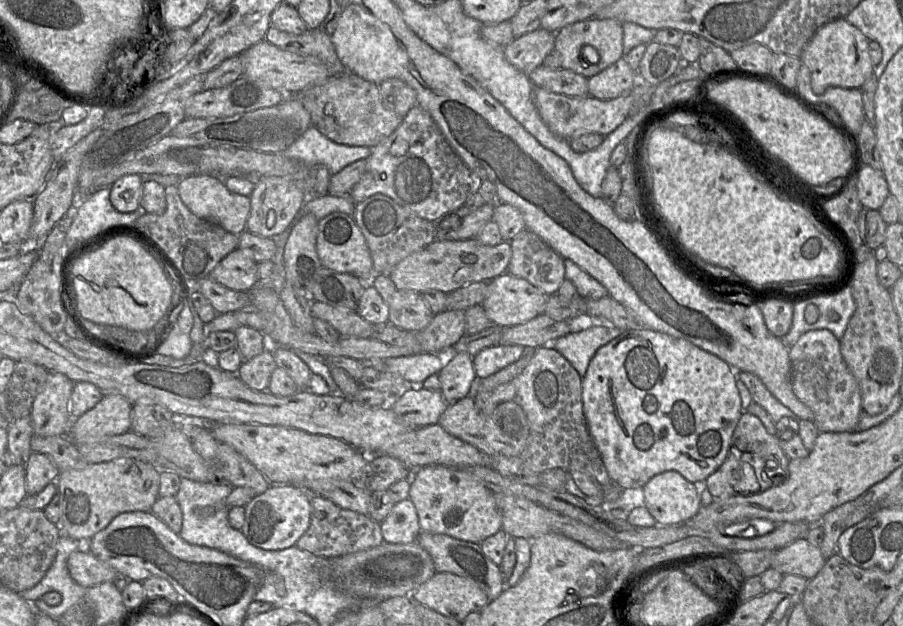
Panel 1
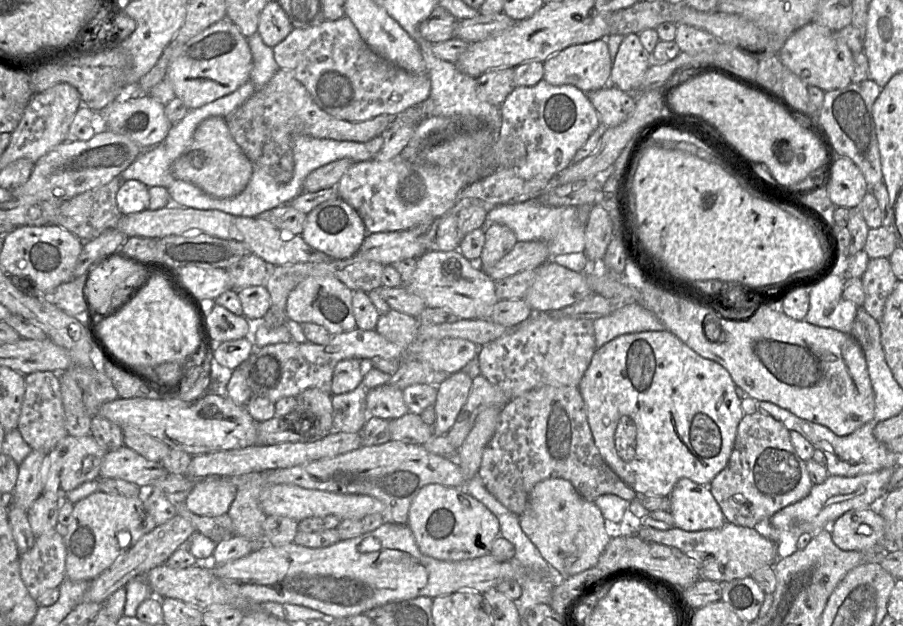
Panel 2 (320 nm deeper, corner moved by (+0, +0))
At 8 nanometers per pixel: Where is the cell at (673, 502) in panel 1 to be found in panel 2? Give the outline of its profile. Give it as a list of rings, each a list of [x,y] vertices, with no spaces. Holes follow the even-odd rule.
[[[681,478],[670,494],[673,526],[684,531],[721,528],[726,520],[711,491],[688,478]]]

